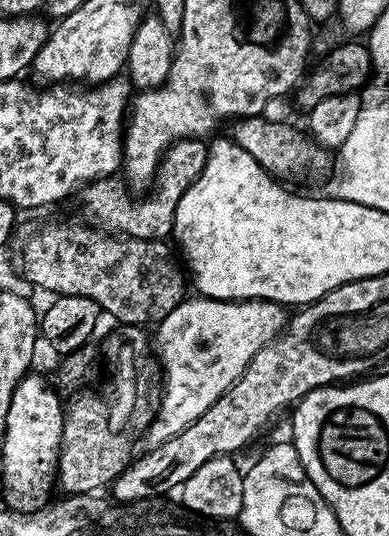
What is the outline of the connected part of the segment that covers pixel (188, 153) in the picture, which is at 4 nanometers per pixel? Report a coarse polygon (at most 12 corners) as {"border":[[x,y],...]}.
{"border":[[178,140],[145,200],[116,178],[83,185],[85,217],[113,234],[171,237],[208,147]]}

